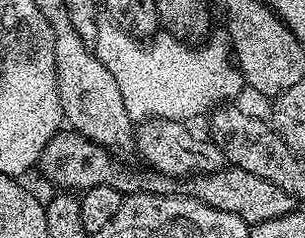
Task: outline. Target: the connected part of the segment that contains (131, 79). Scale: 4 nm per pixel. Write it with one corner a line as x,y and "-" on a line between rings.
103,18
95,51
103,66
111,70
111,78
119,85
119,94
123,94
123,106
127,106
127,114
133,121
152,118
193,122
196,116
204,117
218,106
236,101
233,99
243,89
241,69
233,59
228,35
221,30
216,32
196,46
168,34
158,34
146,42
121,32
112,20

